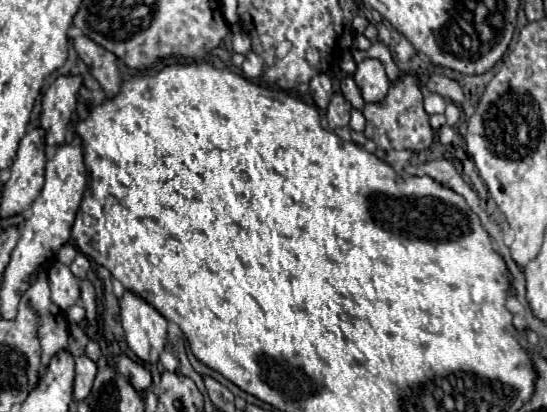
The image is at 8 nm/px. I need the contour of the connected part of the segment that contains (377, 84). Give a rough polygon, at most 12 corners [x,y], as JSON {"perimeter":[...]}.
{"perimeter":[[375,58],[359,62],[353,78],[365,102],[381,102],[389,90]]}

